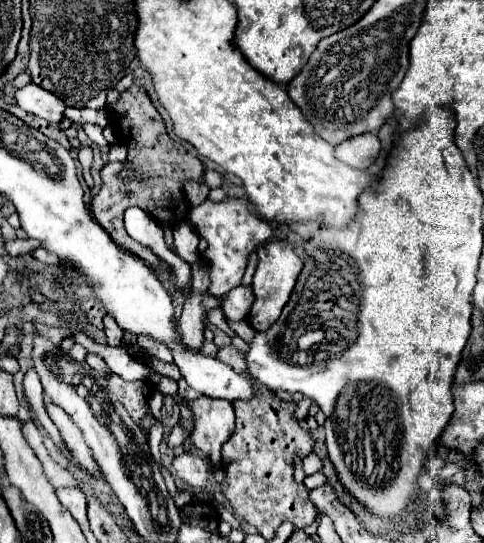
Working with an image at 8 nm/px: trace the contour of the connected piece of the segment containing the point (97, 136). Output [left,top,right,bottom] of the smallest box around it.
[77,123,110,147]

